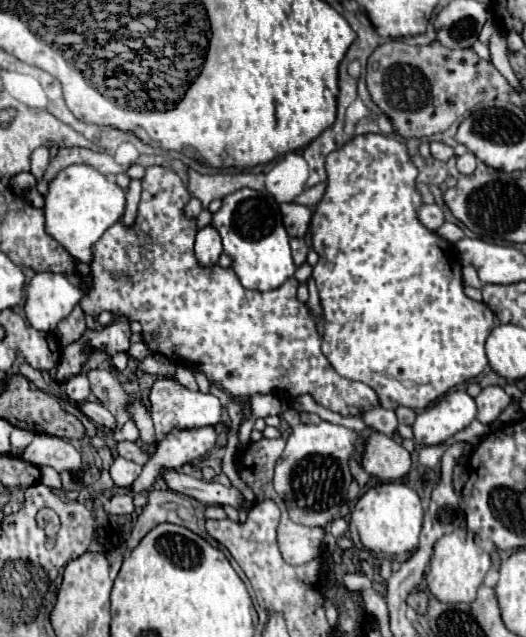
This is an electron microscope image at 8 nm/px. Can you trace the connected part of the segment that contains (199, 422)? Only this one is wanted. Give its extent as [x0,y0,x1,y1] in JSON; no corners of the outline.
[150,378,222,442]

